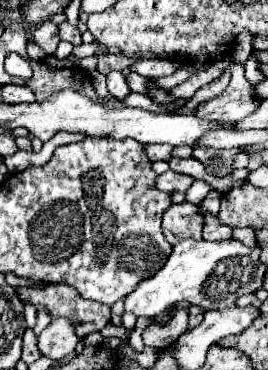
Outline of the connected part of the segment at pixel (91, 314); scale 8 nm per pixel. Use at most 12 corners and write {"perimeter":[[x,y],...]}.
{"perimeter":[[70,285],[18,287],[22,303],[68,317],[80,337],[110,321],[110,307]]}

